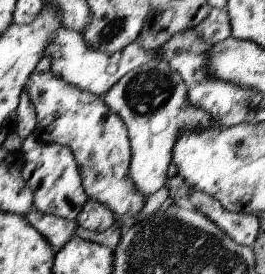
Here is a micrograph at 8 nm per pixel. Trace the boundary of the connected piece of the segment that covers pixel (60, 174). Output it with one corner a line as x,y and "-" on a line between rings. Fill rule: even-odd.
31,134
23,141
20,151
24,154
21,177
24,184
32,189
34,209
76,221
89,198
82,188
79,168
71,150
59,144
36,141
34,134

